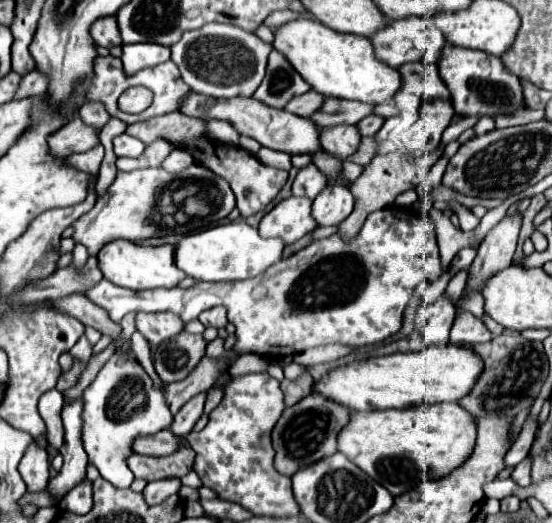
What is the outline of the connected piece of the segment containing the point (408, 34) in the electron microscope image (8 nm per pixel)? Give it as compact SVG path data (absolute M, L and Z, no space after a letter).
M415 16L403 18L403 20L393 20L393 22L385 24L377 32L373 32L373 36L369 40L371 40L371 46L375 50L375 58L383 60L391 68L399 68L405 62L435 64L443 46L445 46L443 34L431 24L431 20L429 18L415 18Z

